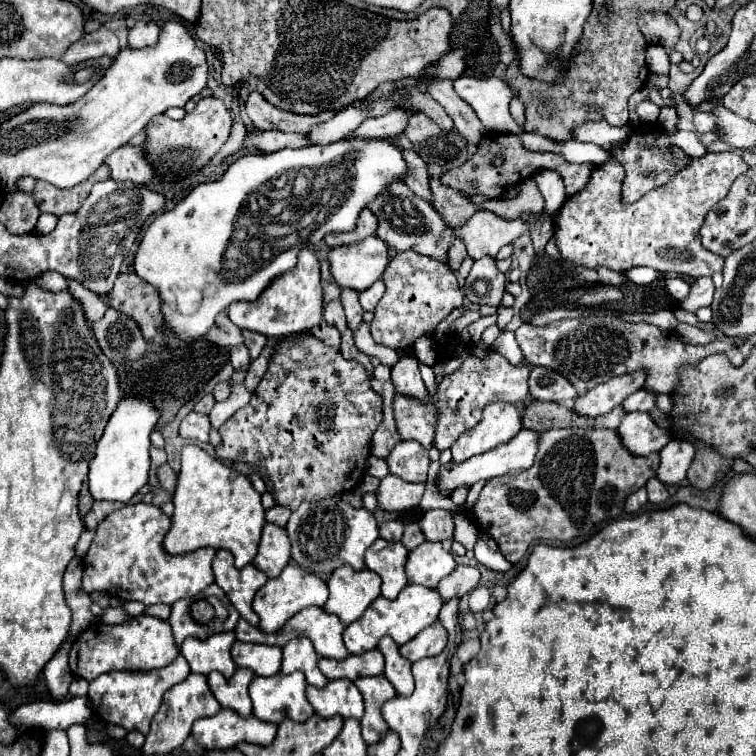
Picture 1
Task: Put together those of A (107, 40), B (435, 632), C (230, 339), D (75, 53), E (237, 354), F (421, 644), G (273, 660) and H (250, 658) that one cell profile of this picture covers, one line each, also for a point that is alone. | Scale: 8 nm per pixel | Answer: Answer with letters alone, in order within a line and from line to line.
A D
B F
C
E
G H

